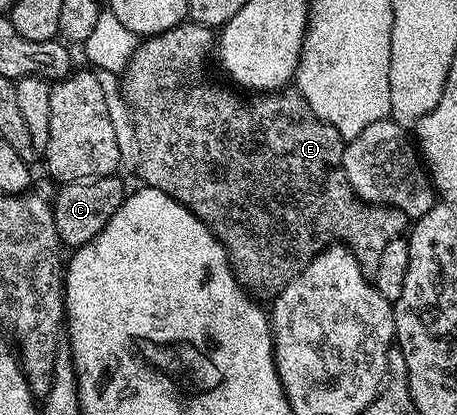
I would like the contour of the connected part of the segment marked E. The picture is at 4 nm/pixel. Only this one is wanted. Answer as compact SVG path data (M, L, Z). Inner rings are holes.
M183 21L164 33L143 38L138 44L136 53L132 53L125 71L121 72L122 95L130 106L130 119L134 122L134 143L138 146L138 175L142 178L141 182L152 189L160 189L160 193L168 193L168 197L187 207L200 221L204 221L204 225L208 225L211 233L224 245L230 267L234 271L234 276L238 278L238 284L255 297L279 295L288 285L288 281L296 278L325 247L334 244L349 247L357 257L358 264L361 265L365 275L372 277L376 273L376 265L380 265L380 253L384 253L384 245L388 245L392 237L402 237L407 234L412 223L411 216L405 215L395 207L380 207L373 203L364 203L358 198L342 164L344 140L341 133L332 129L328 121L316 117L308 101L304 101L304 97L296 89L258 93L251 98L254 100L250 104L246 104L240 96L233 95L222 87L197 87L190 75L201 73L206 58L209 55L211 58L215 47L216 35L211 28L199 23Z

